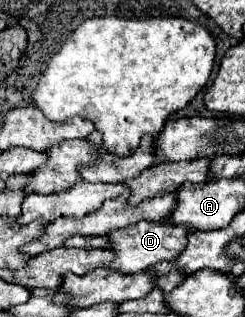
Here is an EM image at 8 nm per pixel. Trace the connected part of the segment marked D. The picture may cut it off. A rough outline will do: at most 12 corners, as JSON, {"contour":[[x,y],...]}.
{"contour":[[139,221],[109,233],[121,273],[177,259],[187,225]]}

